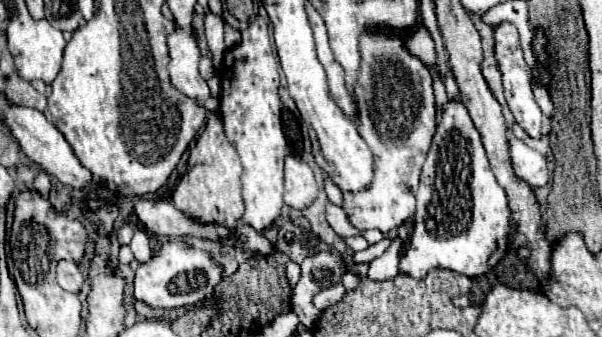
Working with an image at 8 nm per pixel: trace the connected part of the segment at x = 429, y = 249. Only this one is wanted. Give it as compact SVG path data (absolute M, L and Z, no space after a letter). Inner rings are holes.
M449 100L449 106L443 110L441 122L433 136L433 146L427 154L427 162L423 164L421 182L415 198L417 212L413 220L413 234L407 252L401 256L399 272L413 278L425 278L427 272L433 268L451 268L459 274L475 278L487 274L507 254L511 246L511 234L515 232L513 214L505 190L497 184L493 176L479 132L475 130L475 124L471 122L471 116L467 114L463 102Z

